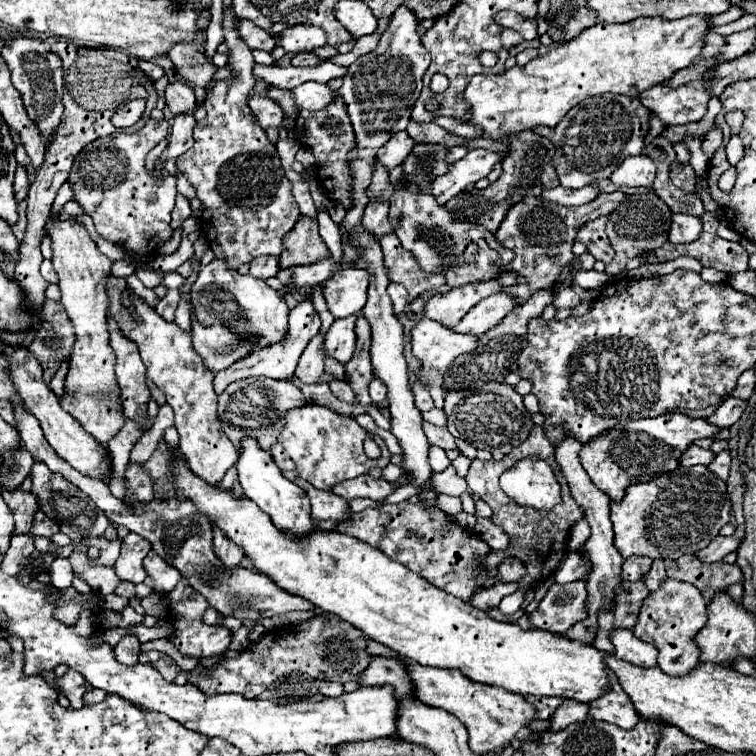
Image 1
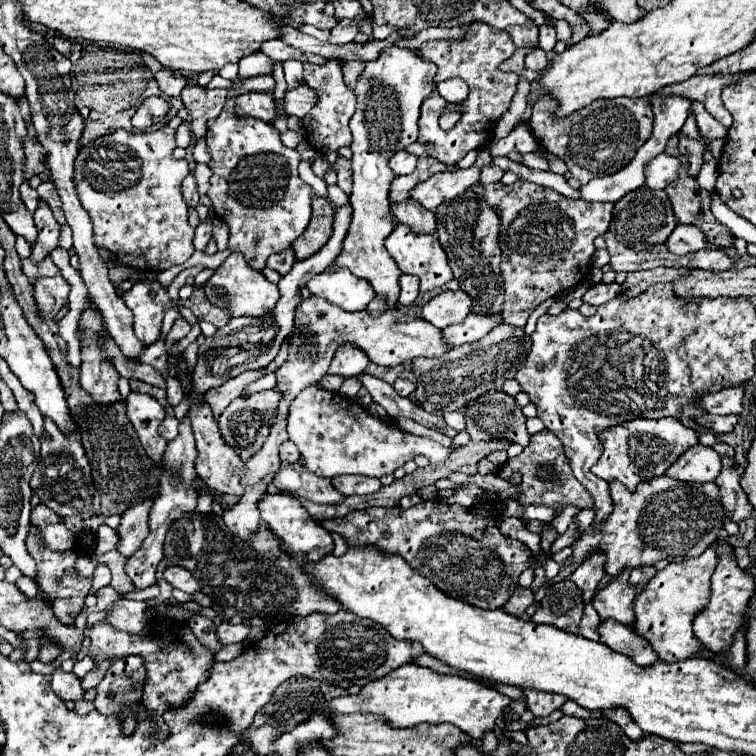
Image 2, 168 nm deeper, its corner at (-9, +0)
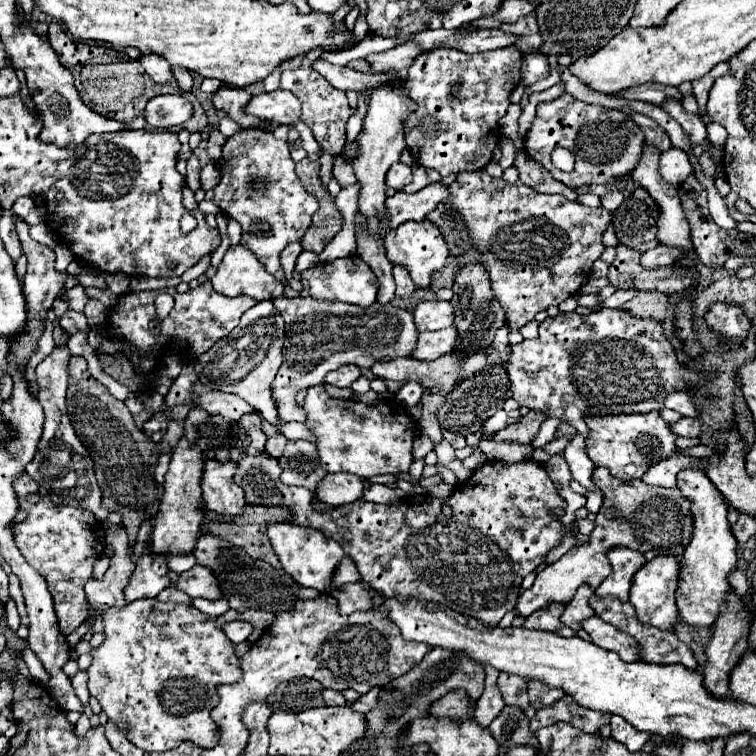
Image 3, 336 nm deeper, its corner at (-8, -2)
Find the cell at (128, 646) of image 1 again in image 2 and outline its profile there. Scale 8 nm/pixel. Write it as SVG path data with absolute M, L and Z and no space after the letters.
M125 657L111 665L105 679L95 687L95 709L103 715L121 717L123 733L135 731L135 709L141 705L145 667L141 657Z

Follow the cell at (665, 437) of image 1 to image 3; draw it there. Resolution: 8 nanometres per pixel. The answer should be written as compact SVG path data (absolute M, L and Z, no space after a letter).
M656 411L650 415L606 415L586 421L590 433L586 437L586 453L596 467L606 467L616 479L630 481L642 475L658 461L668 459L676 451L678 435L672 433L670 423Z

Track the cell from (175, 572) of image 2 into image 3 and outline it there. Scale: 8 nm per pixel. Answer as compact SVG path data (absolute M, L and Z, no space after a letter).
M194 565L192 569L188 569L188 571L178 575L176 589L184 591L192 599L196 599L196 597L220 599L222 597L220 587L218 587L218 583L214 583L214 577L210 575L210 571L206 571L206 567L202 569L198 565Z

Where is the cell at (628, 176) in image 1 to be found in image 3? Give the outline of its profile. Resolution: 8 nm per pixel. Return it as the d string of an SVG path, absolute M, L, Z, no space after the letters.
M670 147L660 155L660 175L666 183L678 185L692 173L692 165L688 161L688 155L682 149Z

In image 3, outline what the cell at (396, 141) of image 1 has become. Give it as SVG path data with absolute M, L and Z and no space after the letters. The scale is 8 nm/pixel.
M394 163L394 167L390 167L388 175L386 175L386 185L392 189L402 189L404 183L410 183L412 179L412 169L406 163Z

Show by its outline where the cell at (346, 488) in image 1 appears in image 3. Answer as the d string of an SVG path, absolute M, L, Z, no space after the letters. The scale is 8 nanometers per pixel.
M328 473L318 487L322 487L322 491L318 491L316 497L330 505L352 503L364 493L364 481L352 473Z

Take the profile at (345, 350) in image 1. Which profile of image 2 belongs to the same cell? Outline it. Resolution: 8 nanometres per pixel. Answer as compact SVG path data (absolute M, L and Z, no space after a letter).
M343 345L335 359L331 361L331 367L329 367L329 375L339 375L339 377L357 377L365 371L365 367L369 365L369 359L367 355L353 347L353 345Z

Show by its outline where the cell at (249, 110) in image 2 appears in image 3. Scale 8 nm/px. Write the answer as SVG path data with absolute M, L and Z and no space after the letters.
M240 87L218 89L214 93L214 97L212 97L214 107L226 111L228 117L232 121L236 121L240 127L244 127L244 129L248 129L248 127L266 129L268 127L266 121L262 121L262 119L258 119L258 117L254 117L254 115L250 115L246 111L246 105L250 103L250 99L252 99L252 95L248 91L244 91L244 89L240 89Z

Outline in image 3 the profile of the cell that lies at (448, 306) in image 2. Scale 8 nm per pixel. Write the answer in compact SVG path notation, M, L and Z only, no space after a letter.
M422 301L414 311L414 323L418 331L438 331L454 323L454 305L452 301Z

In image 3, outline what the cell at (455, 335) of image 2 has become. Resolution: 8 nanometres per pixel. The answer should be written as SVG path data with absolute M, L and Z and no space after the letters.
M446 327L442 331L428 331L428 333L420 333L418 337L418 351L414 351L412 357L418 359L438 359L444 353L450 353L458 347L458 331L456 327Z

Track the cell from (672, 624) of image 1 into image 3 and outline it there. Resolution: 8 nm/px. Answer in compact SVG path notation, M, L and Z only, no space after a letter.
M668 555L654 557L634 575L634 583L630 587L630 603L636 609L638 621L654 625L662 631L674 631L676 629L676 625L680 623L676 597L674 597L676 589L678 589L678 577L680 577L680 559L668 557Z

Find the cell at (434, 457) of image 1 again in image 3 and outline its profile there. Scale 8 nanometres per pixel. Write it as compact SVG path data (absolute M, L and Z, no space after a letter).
M310 387L302 409L306 411L304 425L316 437L320 467L324 471L346 471L362 479L386 473L408 473L414 459L412 441L416 435L416 421L412 421L396 403L366 407L358 401L338 401L326 397L322 387Z

